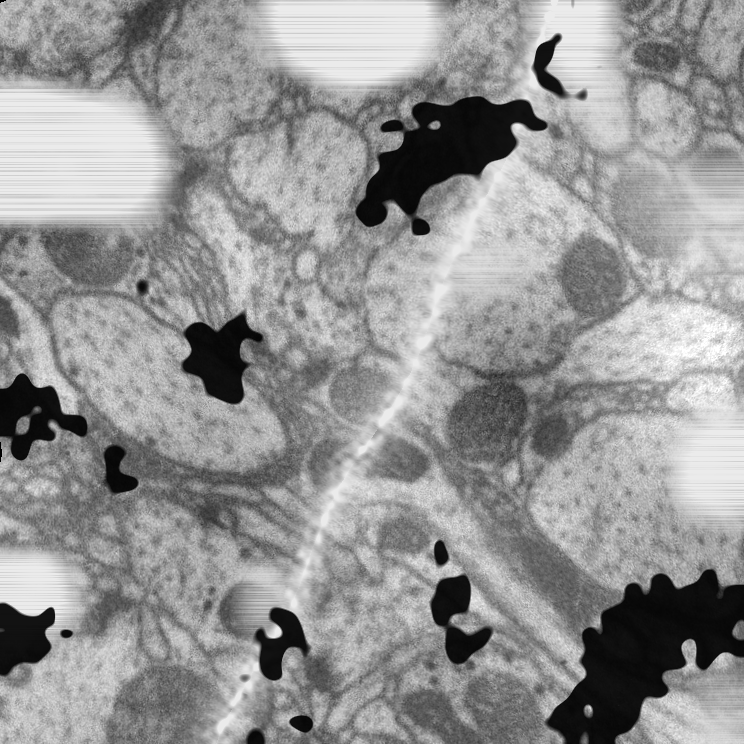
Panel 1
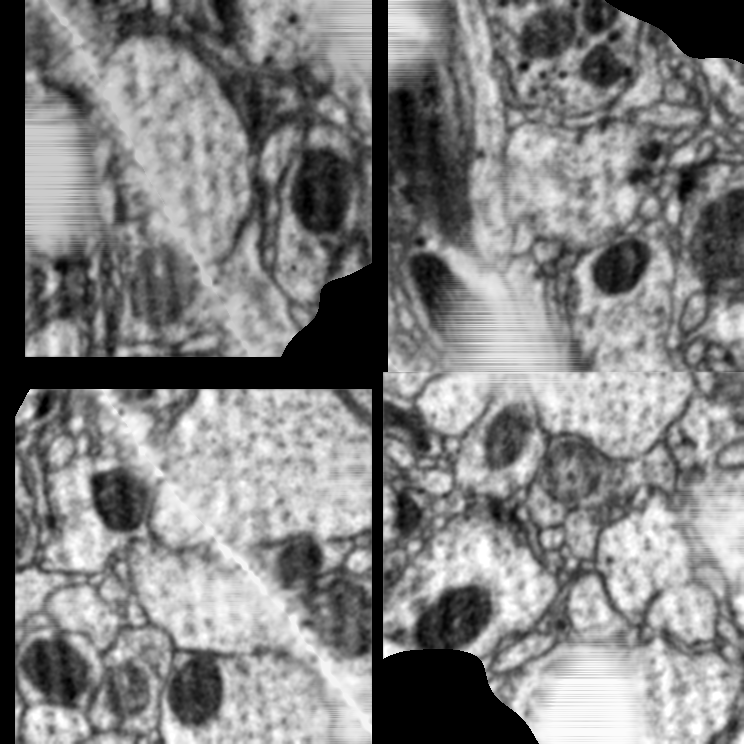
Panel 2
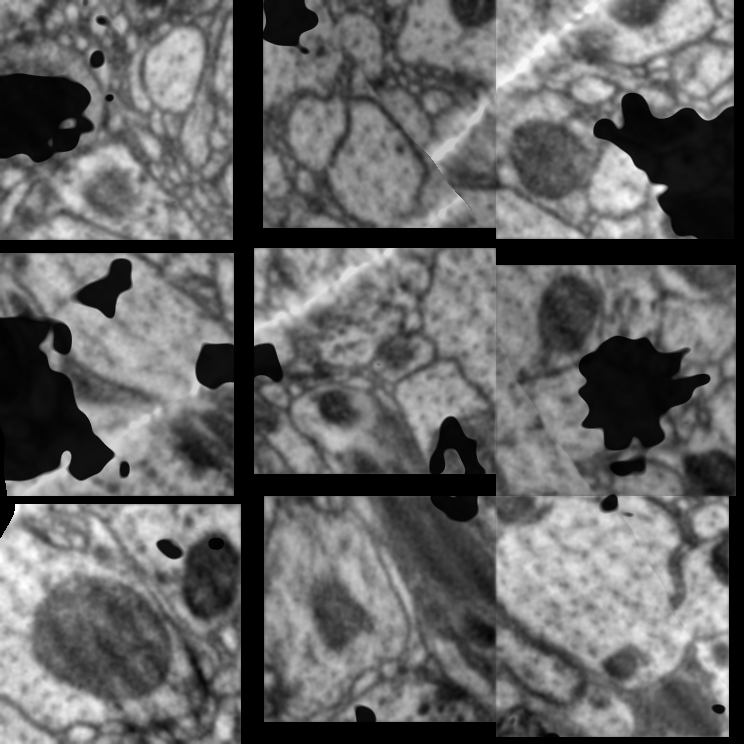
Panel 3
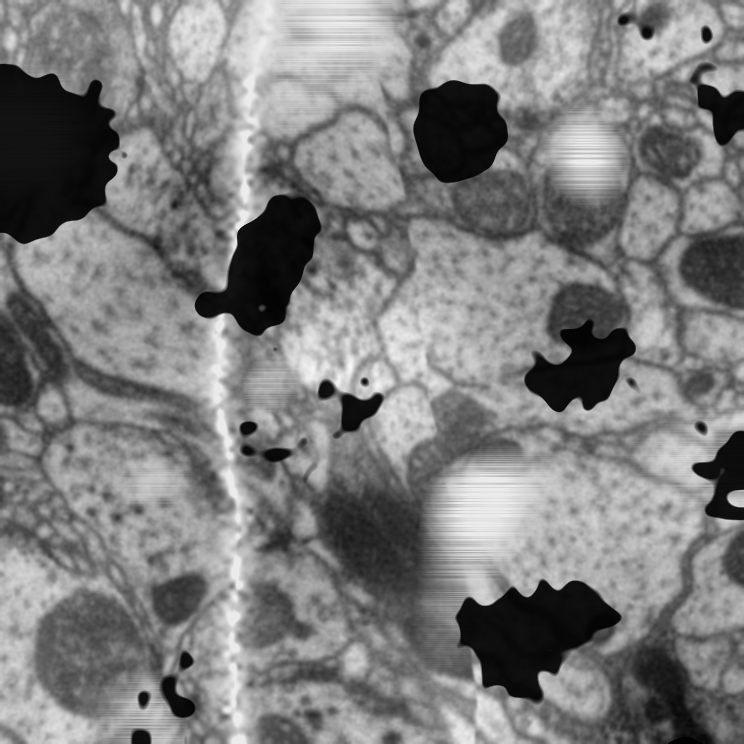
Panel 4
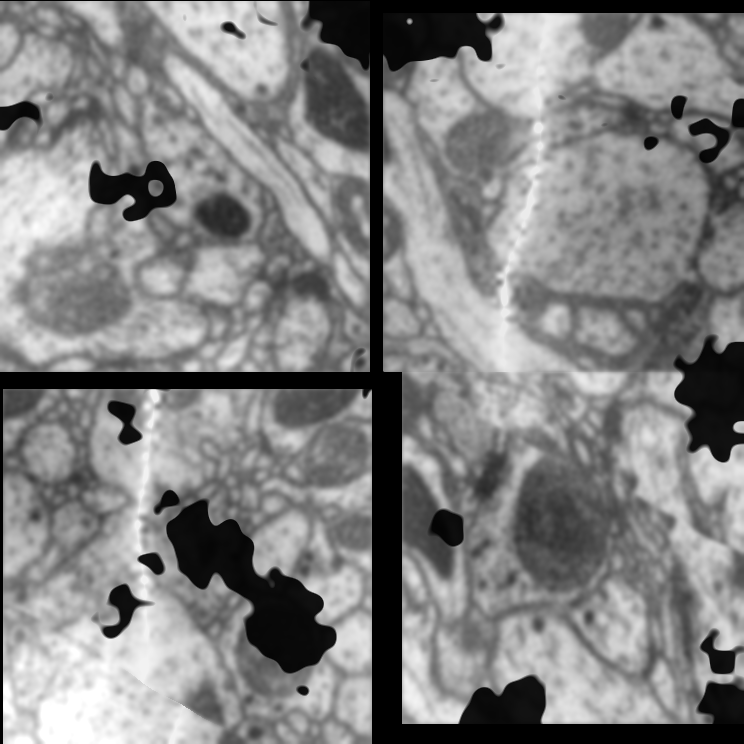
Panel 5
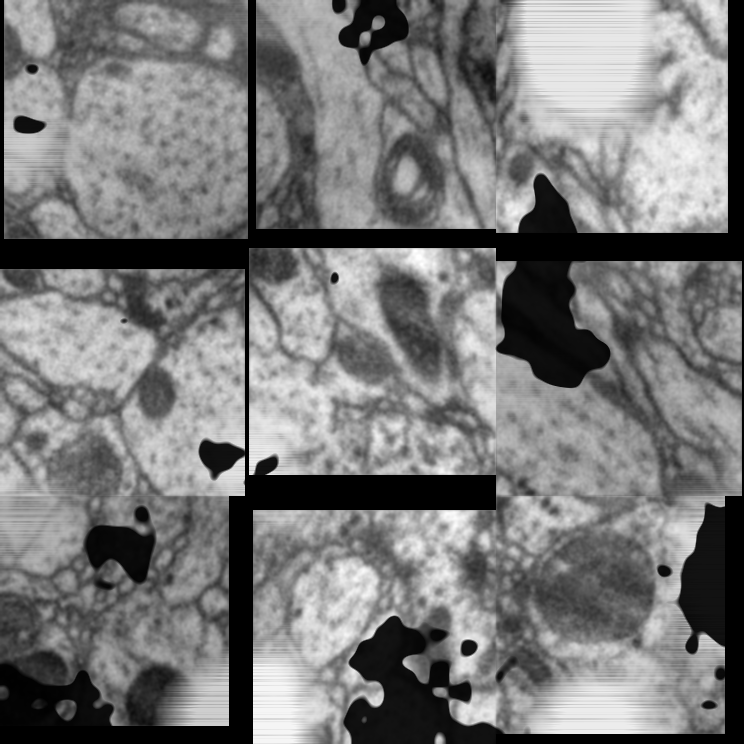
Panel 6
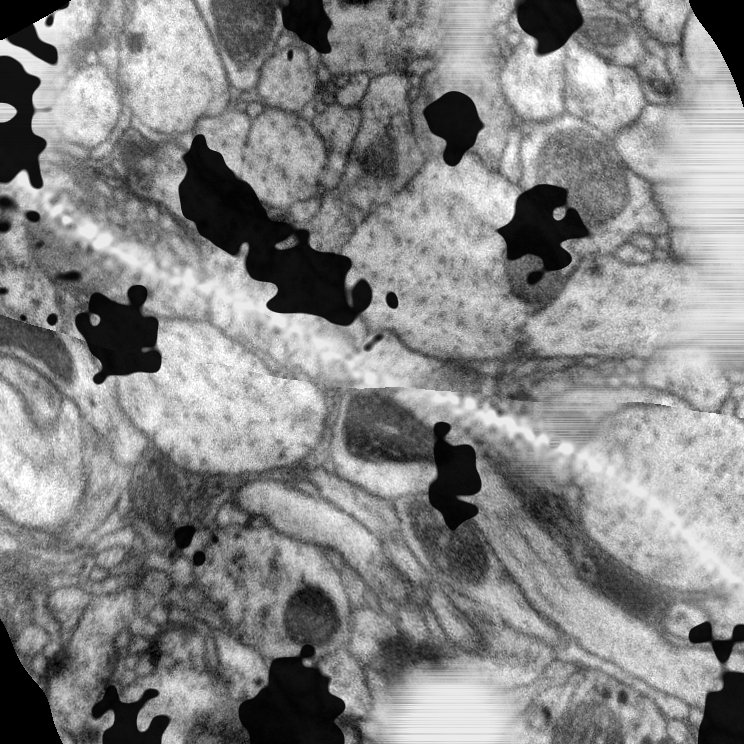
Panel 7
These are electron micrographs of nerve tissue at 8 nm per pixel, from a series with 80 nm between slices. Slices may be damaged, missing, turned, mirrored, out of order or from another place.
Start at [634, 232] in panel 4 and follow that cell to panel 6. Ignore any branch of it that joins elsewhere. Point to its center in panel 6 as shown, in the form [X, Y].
[65, 534]

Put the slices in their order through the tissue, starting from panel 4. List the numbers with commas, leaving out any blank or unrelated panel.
4, 3, 2, 1, 7, 5, 6

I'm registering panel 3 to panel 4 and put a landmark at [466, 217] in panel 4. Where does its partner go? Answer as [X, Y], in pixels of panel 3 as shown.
[456, 173]

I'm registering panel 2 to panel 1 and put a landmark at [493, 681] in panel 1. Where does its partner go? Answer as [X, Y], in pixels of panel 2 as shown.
[537, 55]

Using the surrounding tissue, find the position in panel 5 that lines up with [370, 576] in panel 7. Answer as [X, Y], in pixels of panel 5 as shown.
[293, 213]

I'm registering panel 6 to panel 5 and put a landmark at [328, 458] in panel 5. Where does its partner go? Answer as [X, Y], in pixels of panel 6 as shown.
[13, 617]

